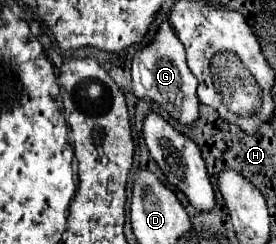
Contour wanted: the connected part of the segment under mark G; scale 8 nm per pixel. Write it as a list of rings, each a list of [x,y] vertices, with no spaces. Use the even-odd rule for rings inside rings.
[[[162,20],[152,40],[140,50],[136,50],[130,72],[132,72],[132,90],[138,98],[154,100],[182,124],[192,124],[194,120],[198,120],[198,96],[196,96],[198,80],[188,70],[184,46],[178,42],[168,20]]]

